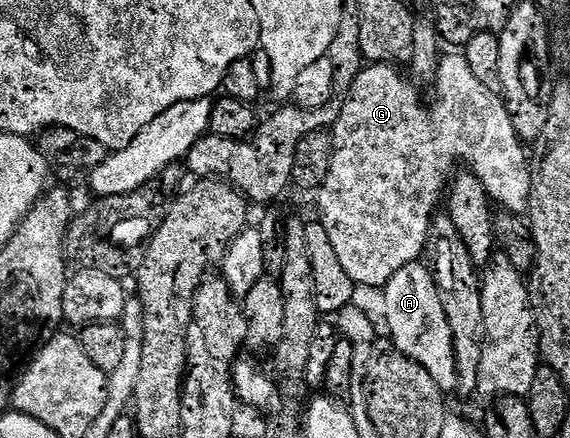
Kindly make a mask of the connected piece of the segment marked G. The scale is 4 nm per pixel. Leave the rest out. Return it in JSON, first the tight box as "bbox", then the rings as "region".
{"bbox":[318,54,532,289],"region":[[[456,54],[456,56],[441,55],[440,69],[436,74],[434,85],[436,101],[429,108],[420,101],[421,89],[405,73],[404,77],[396,68],[399,67],[393,66],[388,62],[372,62],[361,69],[349,92],[348,100],[345,102],[338,122],[335,128],[331,129],[334,154],[330,162],[330,174],[326,174],[326,182],[318,190],[318,197],[320,196],[320,216],[318,216],[318,220],[319,223],[326,226],[326,234],[330,234],[330,242],[334,245],[334,251],[337,252],[338,259],[342,262],[342,267],[346,269],[346,274],[350,274],[350,278],[356,285],[361,284],[362,286],[381,289],[390,282],[390,278],[394,278],[394,274],[398,274],[398,270],[402,270],[402,266],[417,263],[423,257],[420,255],[423,254],[424,248],[426,252],[430,244],[432,221],[438,212],[436,207],[439,204],[441,207],[442,201],[445,199],[450,187],[450,181],[457,171],[458,165],[456,163],[459,160],[464,163],[461,165],[467,166],[483,182],[488,195],[492,197],[493,201],[513,214],[527,213],[528,199],[532,189],[530,156],[521,141],[520,135],[514,130],[514,122],[510,118],[507,106],[504,105],[503,95],[497,89],[483,84],[470,71],[470,62],[466,62],[463,54]]]}

